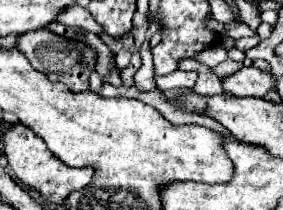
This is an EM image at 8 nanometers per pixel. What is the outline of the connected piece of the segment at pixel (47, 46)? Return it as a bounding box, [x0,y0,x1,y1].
[16,28,96,92]

